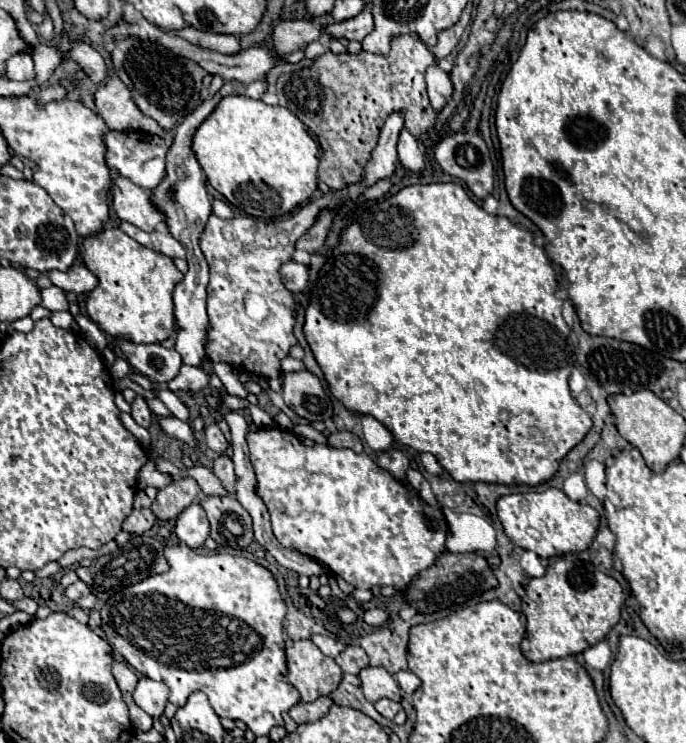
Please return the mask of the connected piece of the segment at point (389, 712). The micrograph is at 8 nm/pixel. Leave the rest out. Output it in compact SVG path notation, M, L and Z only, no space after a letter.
M381 699L375 703L375 709L387 717L387 719L393 719L397 715L397 711L401 709L401 703L395 703L395 701L389 701L389 699Z

